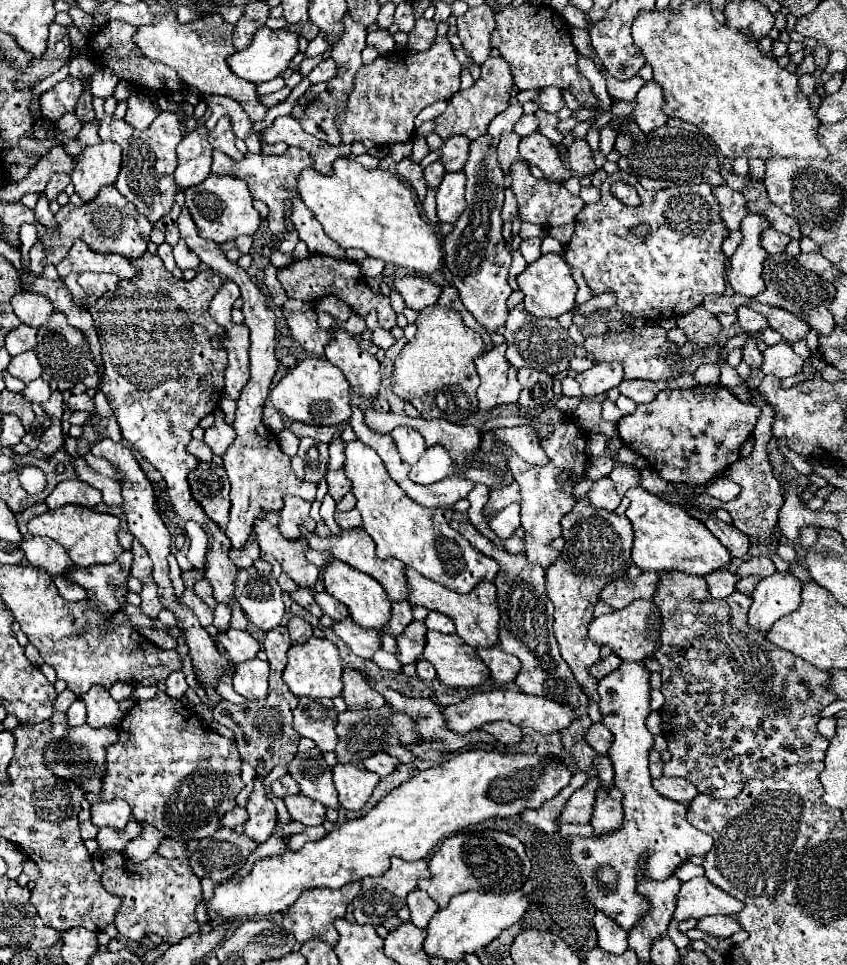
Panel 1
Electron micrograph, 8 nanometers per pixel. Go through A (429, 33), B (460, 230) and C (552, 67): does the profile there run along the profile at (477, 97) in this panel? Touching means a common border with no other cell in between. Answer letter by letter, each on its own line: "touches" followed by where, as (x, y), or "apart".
A: apart
B: touches (479, 136)
C: touches (509, 71)

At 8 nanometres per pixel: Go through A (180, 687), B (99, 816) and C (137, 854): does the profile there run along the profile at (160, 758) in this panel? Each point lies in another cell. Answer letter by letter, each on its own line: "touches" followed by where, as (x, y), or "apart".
A: touches (173, 697)
B: touches (119, 799)
C: touches (152, 826)

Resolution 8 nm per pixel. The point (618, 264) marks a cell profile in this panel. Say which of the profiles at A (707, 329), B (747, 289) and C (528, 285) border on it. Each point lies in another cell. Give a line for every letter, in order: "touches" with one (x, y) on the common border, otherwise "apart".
A: touches (688, 311)
B: touches (725, 274)
C: touches (566, 261)

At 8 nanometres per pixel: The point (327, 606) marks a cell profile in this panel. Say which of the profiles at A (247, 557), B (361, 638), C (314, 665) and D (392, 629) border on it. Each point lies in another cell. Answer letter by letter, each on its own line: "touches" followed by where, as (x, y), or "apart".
A: apart
B: touches (342, 619)
C: apart
D: apart

